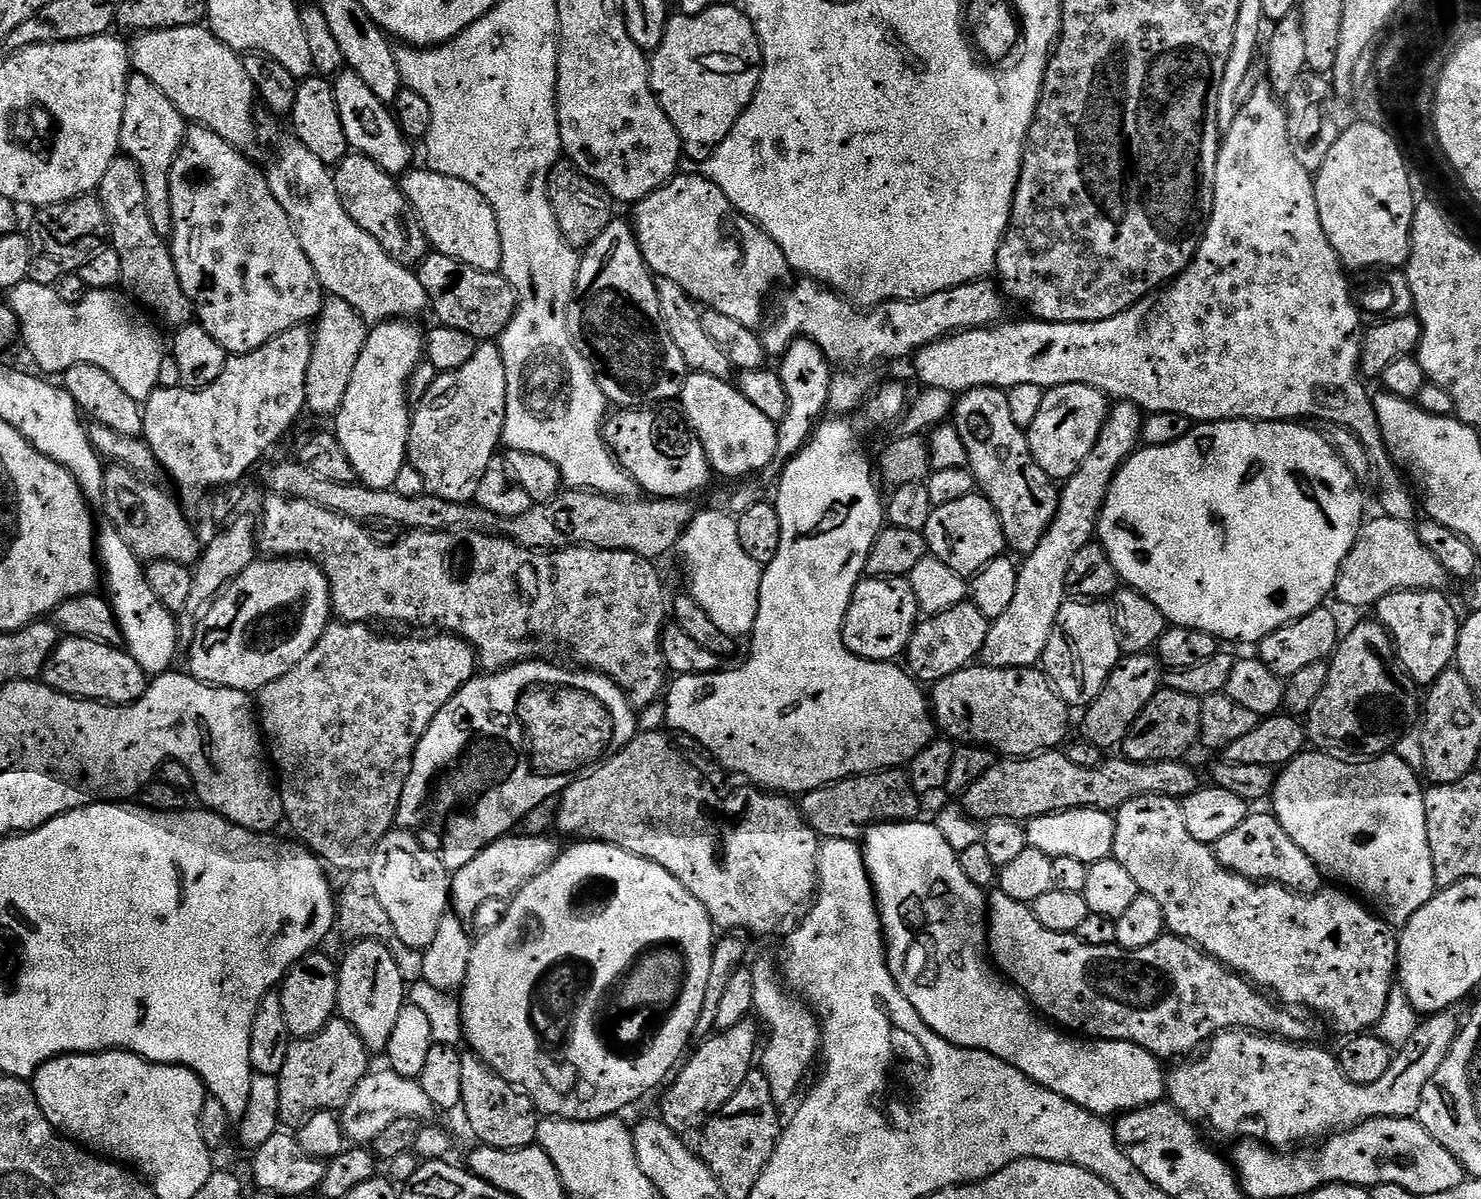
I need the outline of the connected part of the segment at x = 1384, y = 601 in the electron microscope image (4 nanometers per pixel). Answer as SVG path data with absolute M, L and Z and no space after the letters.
M1401 588L1399 592L1386 594L1374 606L1375 619L1392 639L1392 645L1396 647L1396 657L1405 672L1412 675L1412 681L1418 686L1430 686L1440 677L1447 668L1453 667L1456 658L1456 647L1460 637L1461 617L1456 617L1456 608L1444 597L1440 590L1406 590Z

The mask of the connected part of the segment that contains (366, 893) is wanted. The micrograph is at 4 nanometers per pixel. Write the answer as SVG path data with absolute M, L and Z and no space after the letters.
M349 872L343 877L344 885L339 885L338 895L336 896L336 928L338 936L347 942L359 942L361 940L379 940L380 943L391 947L394 958L398 962L398 970L402 970L402 978L405 985L411 986L424 978L422 974L422 962L424 961L423 951L419 948L406 946L402 941L396 939L394 926L390 926L390 917L386 915L386 909L382 907L382 902L378 902L378 894L374 894L374 882L370 879L367 872Z

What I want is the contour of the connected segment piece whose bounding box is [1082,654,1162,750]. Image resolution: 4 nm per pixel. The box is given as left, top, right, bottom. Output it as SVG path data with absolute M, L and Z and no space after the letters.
M1155 655L1124 656L1110 674L1100 697L1083 709L1083 739L1105 750L1111 750L1115 744L1116 747L1123 745L1130 726L1134 726L1138 714L1146 710L1150 698L1154 698L1154 694L1159 692L1161 687L1162 665Z

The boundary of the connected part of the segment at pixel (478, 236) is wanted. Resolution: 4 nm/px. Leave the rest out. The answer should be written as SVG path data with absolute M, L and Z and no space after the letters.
M424 166L418 168L404 173L402 189L420 220L429 245L446 254L446 258L474 266L474 270L500 272L502 234L498 234L498 218L494 218L494 210L484 201L482 194L478 194L470 182L462 182L462 178L450 178Z

